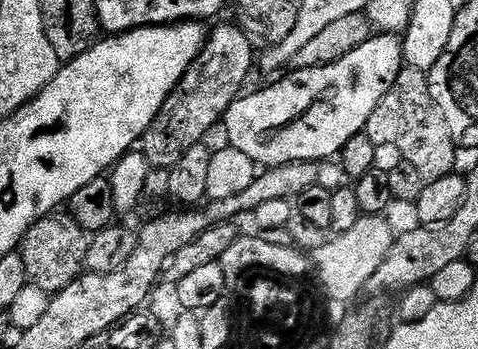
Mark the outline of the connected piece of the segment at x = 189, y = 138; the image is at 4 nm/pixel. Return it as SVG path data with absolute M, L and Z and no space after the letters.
M225 23L222 27L217 27L214 31L210 30L208 32L201 55L187 69L187 73L183 76L181 82L177 84L177 88L169 94L163 109L159 109L155 121L151 121L147 133L141 138L139 147L147 157L150 168L162 167L162 169L168 169L173 167L175 161L179 161L179 157L183 157L183 153L187 153L187 149L191 149L196 143L202 142L206 138L205 134L216 123L218 126L222 122L226 109L242 94L243 88L241 86L248 81L253 67L255 71L255 55L253 59L254 40L246 35L240 26L230 23Z

